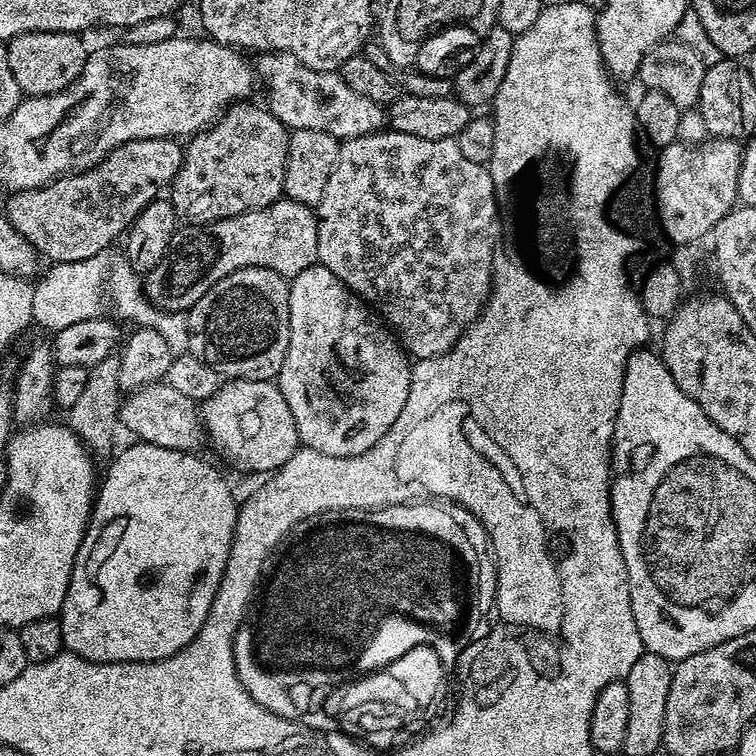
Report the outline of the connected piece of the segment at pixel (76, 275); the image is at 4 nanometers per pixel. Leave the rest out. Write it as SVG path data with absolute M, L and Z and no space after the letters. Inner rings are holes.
M109 250L94 254L94 258L82 258L82 262L52 264L49 272L45 271L35 281L32 324L49 328L49 333L54 334L58 330L66 330L66 326L75 326L86 318L101 315L109 304L121 321L133 320L133 325L158 330L158 334L166 338L166 346L170 346L173 357L185 355L190 342L187 315L183 312L164 312L150 303L142 291L137 273L128 265L127 259L116 260L114 253Z

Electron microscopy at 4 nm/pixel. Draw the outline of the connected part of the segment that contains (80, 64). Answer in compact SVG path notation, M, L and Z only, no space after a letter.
M31 32L7 41L10 70L21 93L25 97L53 96L72 85L82 74L90 51L89 45L80 40L83 39L74 32Z

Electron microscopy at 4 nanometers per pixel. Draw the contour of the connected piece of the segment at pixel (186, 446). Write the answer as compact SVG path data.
M167 382L147 384L144 388L127 393L120 405L120 424L123 431L125 428L133 432L137 441L170 450L196 454L206 444L204 421L200 418L197 401L186 398L186 394L174 390L174 386Z

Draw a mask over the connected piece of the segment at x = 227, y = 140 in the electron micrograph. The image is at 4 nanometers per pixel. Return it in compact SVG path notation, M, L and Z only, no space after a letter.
M252 103L231 104L216 119L215 124L205 128L203 132L196 133L187 141L184 161L170 185L172 205L177 217L185 225L213 224L215 220L225 220L259 208L269 208L275 200L284 196L290 129L278 122L278 118L274 118L274 114L269 112L267 107L260 105L259 108Z

